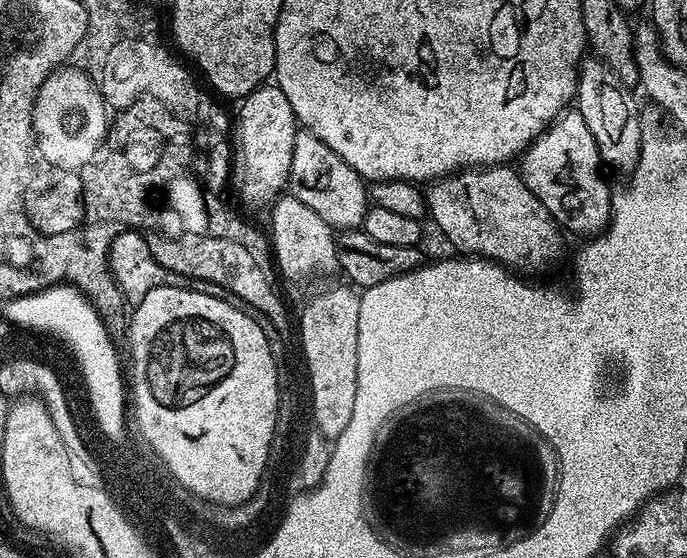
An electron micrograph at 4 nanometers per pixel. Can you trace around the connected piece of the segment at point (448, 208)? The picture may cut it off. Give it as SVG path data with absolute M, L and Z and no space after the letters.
M494 164L483 168L465 168L459 172L452 173L451 176L441 176L439 180L433 180L426 188L426 212L434 223L440 227L440 232L456 247L457 253L466 256L478 256L485 260L493 260L495 264L503 264L505 268L516 274L529 274L528 272L544 272L556 259L560 256L560 247L563 246L565 237L562 235L562 229L557 224L556 219L546 210L546 206L542 206L542 202L538 202L538 198L534 198L534 194L530 194L530 190L524 185L524 181L520 179L519 171L515 167L505 166L502 164Z

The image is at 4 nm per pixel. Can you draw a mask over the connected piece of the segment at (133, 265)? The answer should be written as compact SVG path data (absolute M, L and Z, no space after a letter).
M129 230L118 234L113 242L110 243L108 265L114 274L114 282L118 282L125 301L129 305L135 306L140 304L142 298L146 298L146 294L150 294L150 290L158 290L162 286L170 286L178 290L190 290L195 287L196 291L202 294L210 294L210 298L218 298L222 302L230 302L230 306L234 306L234 310L242 310L242 314L254 318L254 322L258 322L258 326L262 326L262 330L270 342L270 350L277 358L283 357L284 340L280 337L283 336L281 329L276 328L274 322L270 322L270 318L266 318L266 314L262 314L262 310L254 310L254 306L250 306L250 302L242 302L242 298L238 298L230 290L222 290L222 286L217 286L214 282L198 280L194 284L190 278L166 270L166 266L158 266L158 262L154 262L154 258L150 254L148 241L149 237L143 231Z

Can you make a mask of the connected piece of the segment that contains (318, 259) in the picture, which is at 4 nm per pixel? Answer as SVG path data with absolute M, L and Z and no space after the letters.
M282 194L273 201L268 234L273 251L273 259L278 272L292 282L300 282L312 276L322 276L336 272L336 239L334 230L315 214L314 210L298 201L296 196Z

